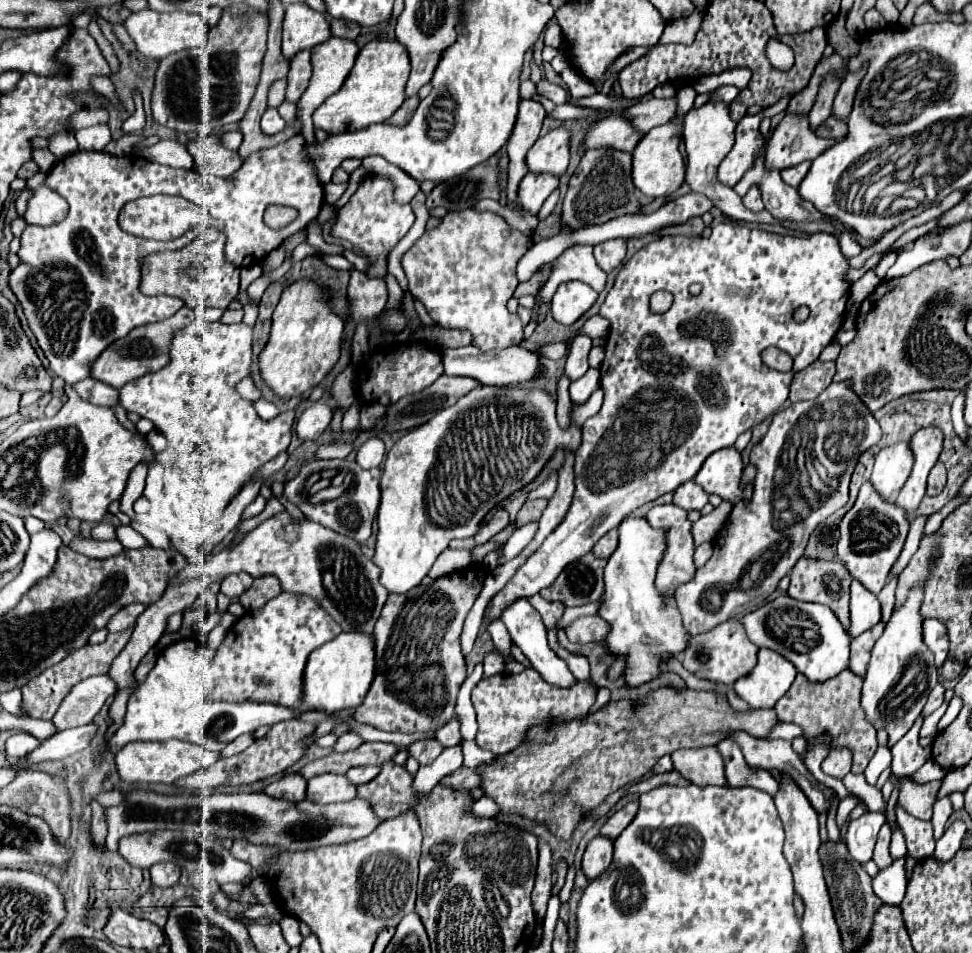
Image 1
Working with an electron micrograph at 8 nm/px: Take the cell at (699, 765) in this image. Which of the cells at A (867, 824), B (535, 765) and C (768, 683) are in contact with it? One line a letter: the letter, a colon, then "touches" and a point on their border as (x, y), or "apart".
A: apart
B: touches (693, 747)
C: apart

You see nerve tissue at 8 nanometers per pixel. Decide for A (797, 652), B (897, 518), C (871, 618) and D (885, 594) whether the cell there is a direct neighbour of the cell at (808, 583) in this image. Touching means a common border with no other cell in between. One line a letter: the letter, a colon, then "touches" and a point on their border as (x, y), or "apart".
A: touches (821, 605)
B: touches (845, 567)
C: touches (849, 603)
D: apart

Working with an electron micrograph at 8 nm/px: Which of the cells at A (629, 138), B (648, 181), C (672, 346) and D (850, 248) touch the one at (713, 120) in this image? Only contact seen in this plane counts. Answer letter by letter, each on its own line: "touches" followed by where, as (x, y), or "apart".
A: apart
B: touches (685, 171)
C: touches (818, 232)
D: touches (837, 227)

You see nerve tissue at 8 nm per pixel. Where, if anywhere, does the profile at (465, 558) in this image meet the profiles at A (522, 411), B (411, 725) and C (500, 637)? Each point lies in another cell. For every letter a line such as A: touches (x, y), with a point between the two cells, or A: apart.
A: touches (435, 560)
B: touches (454, 571)
C: apart

